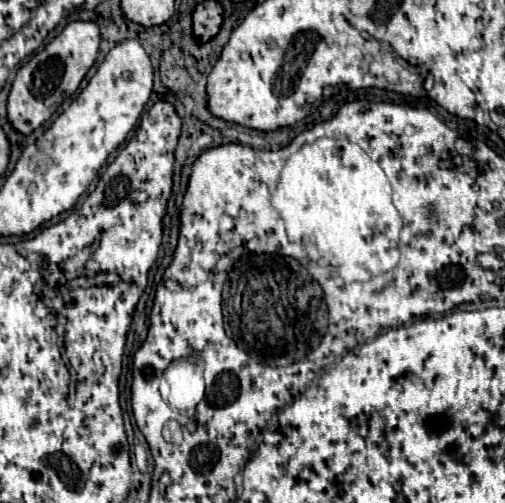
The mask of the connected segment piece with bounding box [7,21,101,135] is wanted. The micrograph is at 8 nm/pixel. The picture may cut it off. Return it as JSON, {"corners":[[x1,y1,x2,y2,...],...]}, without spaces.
{"corners":[[73,21,69,23,61,35,57,35,43,51,31,57,15,75,15,81,7,99,7,119,13,129,21,135,31,135,37,127,41,127,59,107,61,103,73,95,83,81,85,73,97,59,99,53,99,27,91,21]]}

